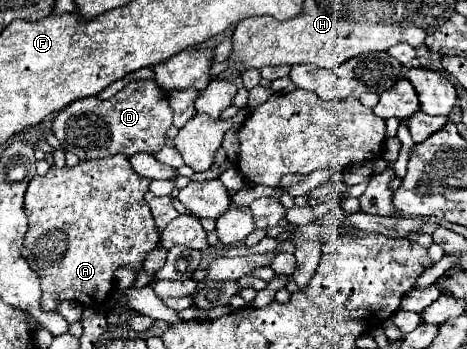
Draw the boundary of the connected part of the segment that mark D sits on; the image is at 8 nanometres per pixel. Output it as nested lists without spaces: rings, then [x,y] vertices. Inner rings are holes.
[[[133,80],[109,100],[81,98],[63,108],[53,118],[53,134],[65,152],[73,152],[79,160],[109,158],[115,154],[133,156],[137,152],[155,154],[165,144],[165,132],[173,124],[169,98],[153,80]]]

